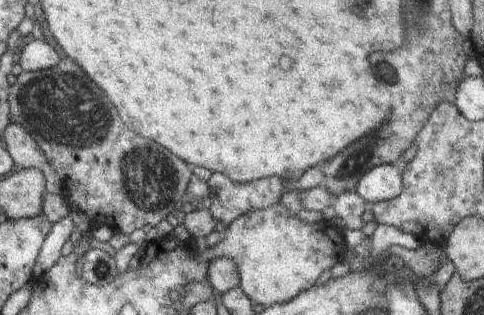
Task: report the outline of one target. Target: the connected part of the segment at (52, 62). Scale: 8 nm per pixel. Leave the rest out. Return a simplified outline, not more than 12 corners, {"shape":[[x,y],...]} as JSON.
{"shape":[[29,37],[21,46],[24,72],[53,68],[60,55],[46,41]]}

